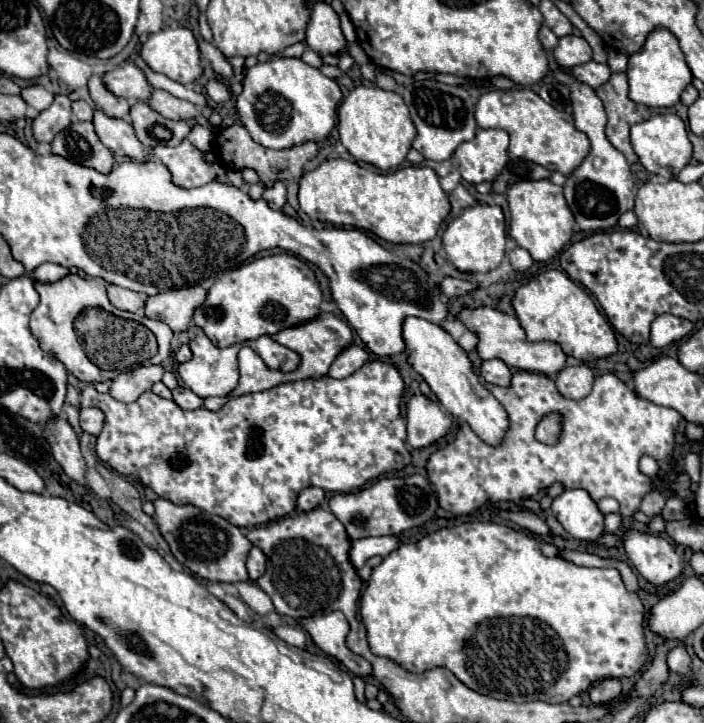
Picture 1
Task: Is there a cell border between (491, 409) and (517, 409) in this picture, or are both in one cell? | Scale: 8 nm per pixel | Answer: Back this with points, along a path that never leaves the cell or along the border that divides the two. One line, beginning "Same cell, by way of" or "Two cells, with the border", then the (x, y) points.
Two cells, with the border (504, 437), (510, 429), (508, 413), (494, 394), (486, 388), (485, 383)

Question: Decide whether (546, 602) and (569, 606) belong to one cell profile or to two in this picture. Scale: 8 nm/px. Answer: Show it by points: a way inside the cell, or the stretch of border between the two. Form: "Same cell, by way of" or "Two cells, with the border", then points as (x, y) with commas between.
Same cell, by way of (549, 610)

